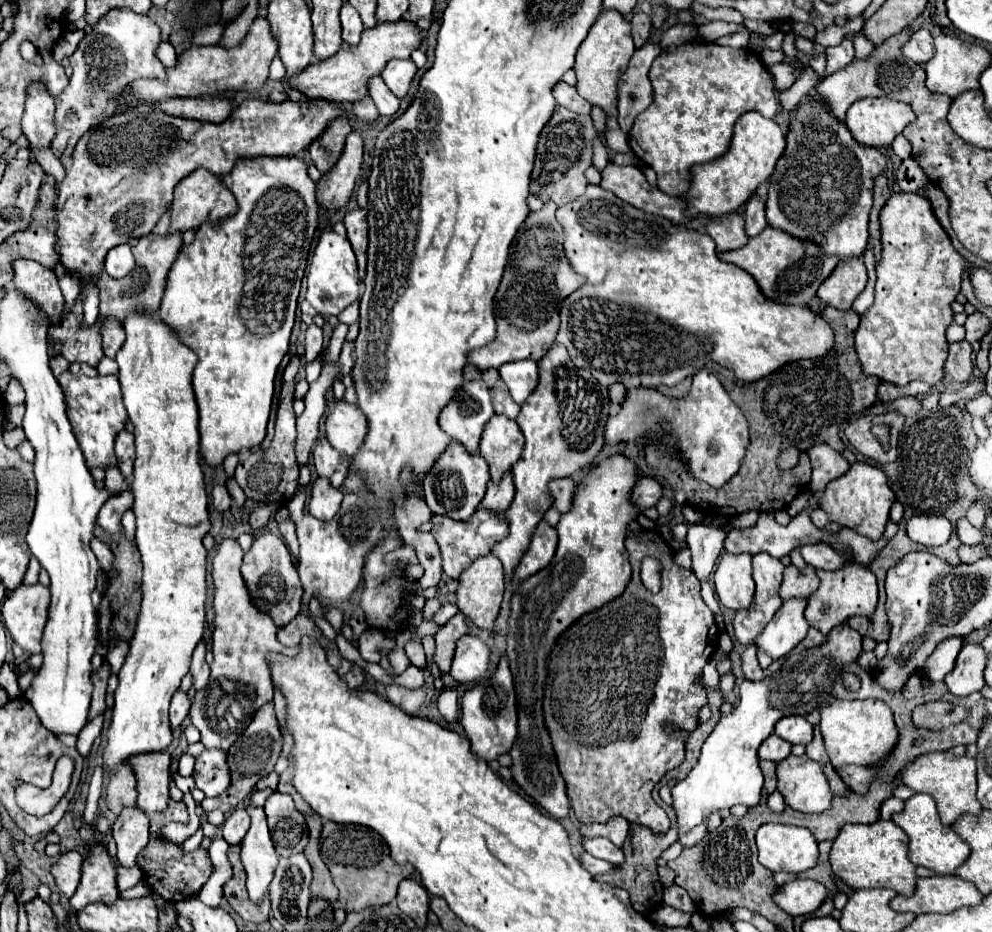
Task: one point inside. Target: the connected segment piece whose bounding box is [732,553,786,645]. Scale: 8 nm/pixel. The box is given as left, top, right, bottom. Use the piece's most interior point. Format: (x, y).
(748, 624)

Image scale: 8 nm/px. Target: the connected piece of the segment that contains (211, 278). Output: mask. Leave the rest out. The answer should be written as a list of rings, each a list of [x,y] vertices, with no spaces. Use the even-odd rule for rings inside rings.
[[[300,157],[240,159],[232,173],[222,177],[230,191],[238,191],[236,215],[224,217],[218,225],[204,223],[196,231],[196,239],[180,249],[168,273],[158,313],[198,355],[194,393],[200,413],[200,453],[208,465],[220,465],[228,453],[254,449],[266,437],[274,379],[282,357],[288,353],[300,281],[318,227],[316,183],[308,177],[306,167]]]

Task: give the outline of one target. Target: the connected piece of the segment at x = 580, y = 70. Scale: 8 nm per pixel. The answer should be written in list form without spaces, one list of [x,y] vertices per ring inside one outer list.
[[[604,9],[598,19],[594,21],[594,25],[588,31],[588,37],[582,41],[582,47],[578,49],[576,55],[576,89],[578,93],[588,99],[592,105],[598,105],[606,111],[608,115],[608,129],[606,129],[606,141],[608,147],[614,149],[616,153],[628,153],[630,145],[628,145],[628,135],[620,129],[618,125],[618,109],[616,109],[616,81],[618,77],[626,71],[630,57],[634,55],[636,47],[632,43],[632,33],[630,33],[630,23],[624,19],[622,13],[614,11],[614,9]]]

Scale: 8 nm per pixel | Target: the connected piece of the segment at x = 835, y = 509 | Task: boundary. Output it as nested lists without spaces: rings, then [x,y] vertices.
[[[854,463],[840,479],[828,483],[820,507],[832,515],[832,521],[838,521],[848,529],[854,529],[866,535],[868,539],[880,539],[894,501],[896,497],[888,487],[888,477],[882,469],[868,463]]]

